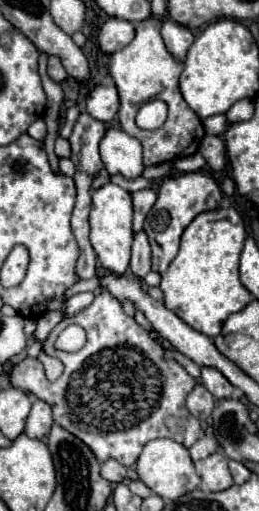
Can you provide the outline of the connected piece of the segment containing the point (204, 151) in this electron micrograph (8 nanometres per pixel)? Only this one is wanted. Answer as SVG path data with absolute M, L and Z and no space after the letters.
M205 135L199 145L199 153L205 157L207 165L213 171L221 171L225 167L225 145L223 145L221 137Z

